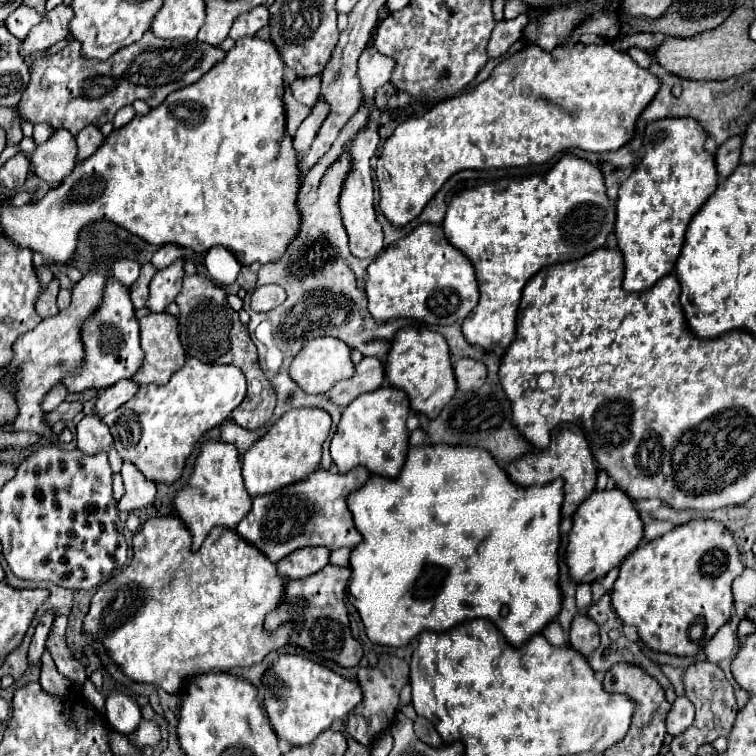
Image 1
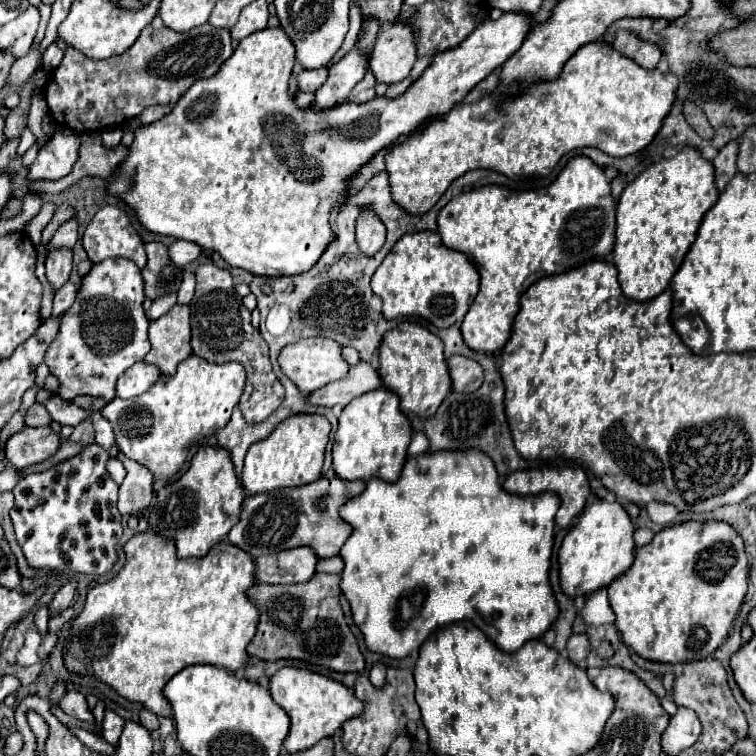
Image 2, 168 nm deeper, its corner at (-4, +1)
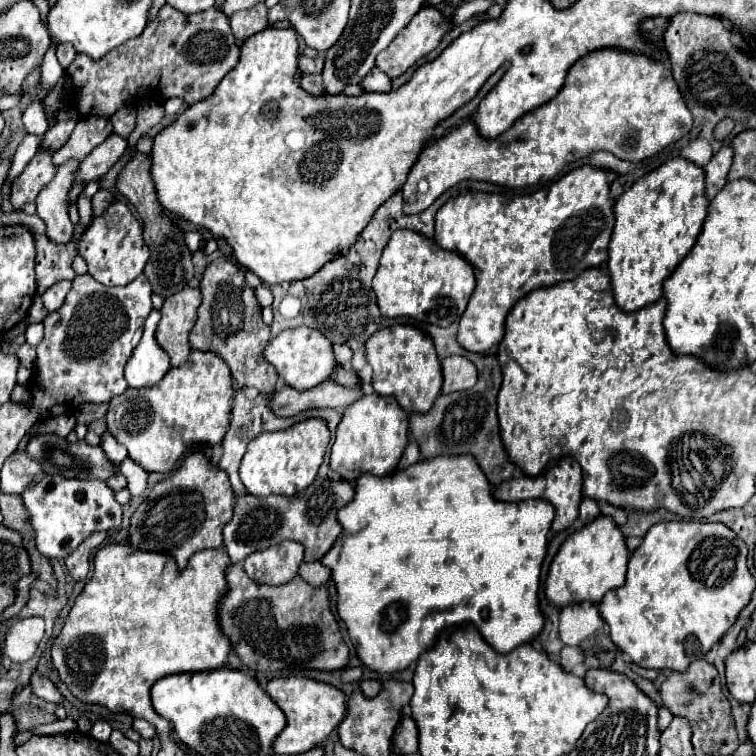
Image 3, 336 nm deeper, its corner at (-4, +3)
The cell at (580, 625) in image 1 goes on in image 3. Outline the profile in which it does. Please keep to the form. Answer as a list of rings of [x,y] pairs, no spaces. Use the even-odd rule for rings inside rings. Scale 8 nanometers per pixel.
[[[568,646],[562,648],[562,654],[560,654],[560,666],[562,666],[564,672],[570,672],[576,664],[582,664],[582,660],[584,660],[582,648],[568,648]]]

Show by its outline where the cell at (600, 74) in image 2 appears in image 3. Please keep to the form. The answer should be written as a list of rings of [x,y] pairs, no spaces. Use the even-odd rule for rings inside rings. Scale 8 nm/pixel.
[[[616,48],[596,50],[580,58],[570,68],[566,76],[566,84],[554,100],[528,112],[524,118],[518,118],[514,126],[508,132],[500,134],[496,140],[484,140],[476,132],[474,122],[464,122],[460,128],[452,130],[444,138],[430,142],[418,156],[416,164],[408,174],[406,184],[402,186],[402,194],[406,202],[404,212],[406,214],[424,212],[440,194],[444,194],[448,188],[456,186],[462,180],[482,180],[482,182],[492,182],[508,188],[520,188],[520,186],[544,182],[554,178],[566,164],[600,150],[612,152],[620,160],[640,162],[644,158],[658,154],[660,150],[680,140],[682,136],[686,136],[690,128],[692,128],[692,114],[686,108],[684,98],[668,66],[644,54],[632,54]]]

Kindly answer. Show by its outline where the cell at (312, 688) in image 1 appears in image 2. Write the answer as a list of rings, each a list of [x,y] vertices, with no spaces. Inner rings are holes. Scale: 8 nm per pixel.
[[[294,666],[280,668],[270,678],[270,694],[290,716],[290,732],[284,740],[284,748],[288,752],[300,752],[312,748],[318,740],[332,736],[342,726],[342,722],[354,718],[356,714],[360,714],[360,710],[364,710],[364,702],[356,698],[352,688],[328,676],[320,676],[316,672]]]

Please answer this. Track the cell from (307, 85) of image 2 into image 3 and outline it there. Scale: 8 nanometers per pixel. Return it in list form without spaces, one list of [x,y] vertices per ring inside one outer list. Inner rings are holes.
[[[318,54],[314,58],[300,56],[298,64],[300,64],[300,72],[302,74],[320,74],[322,68],[324,68],[324,54]]]

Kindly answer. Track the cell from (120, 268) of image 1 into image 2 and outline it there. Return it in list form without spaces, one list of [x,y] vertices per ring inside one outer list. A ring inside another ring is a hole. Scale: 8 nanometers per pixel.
[[[104,206],[96,212],[82,236],[88,258],[96,264],[104,258],[128,258],[140,270],[146,266],[144,242],[130,226],[128,214],[116,206]]]

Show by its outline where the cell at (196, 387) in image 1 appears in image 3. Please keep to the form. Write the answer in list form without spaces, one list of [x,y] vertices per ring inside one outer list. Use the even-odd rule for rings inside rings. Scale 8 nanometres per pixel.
[[[192,350],[190,358],[156,384],[144,388],[128,388],[122,396],[112,398],[106,414],[108,432],[128,450],[130,460],[148,472],[170,472],[190,444],[222,442],[232,412],[232,378],[228,366],[212,352]]]

